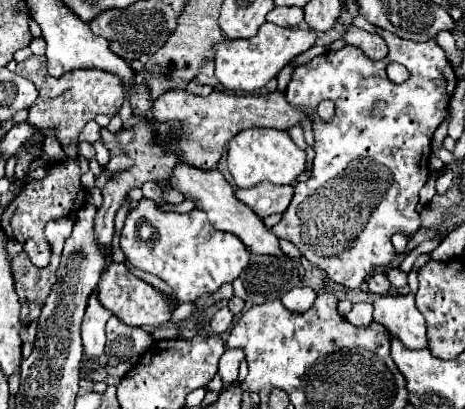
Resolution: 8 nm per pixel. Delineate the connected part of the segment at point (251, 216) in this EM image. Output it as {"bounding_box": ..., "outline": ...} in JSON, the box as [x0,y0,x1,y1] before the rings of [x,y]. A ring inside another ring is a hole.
{"bounding_box":[171,165,285,259],"outline":[[[177,165],[171,177],[171,187],[181,191],[185,195],[185,199],[191,199],[195,203],[197,209],[203,209],[211,221],[211,225],[217,231],[225,231],[225,233],[233,233],[235,237],[241,239],[241,243],[251,249],[251,253],[257,255],[275,255],[279,259],[285,259],[285,253],[279,249],[279,239],[263,225],[263,221],[241,201],[237,201],[235,191],[229,187],[229,183],[225,181],[225,177],[217,171],[201,171],[201,169],[193,169],[191,165]]]}

